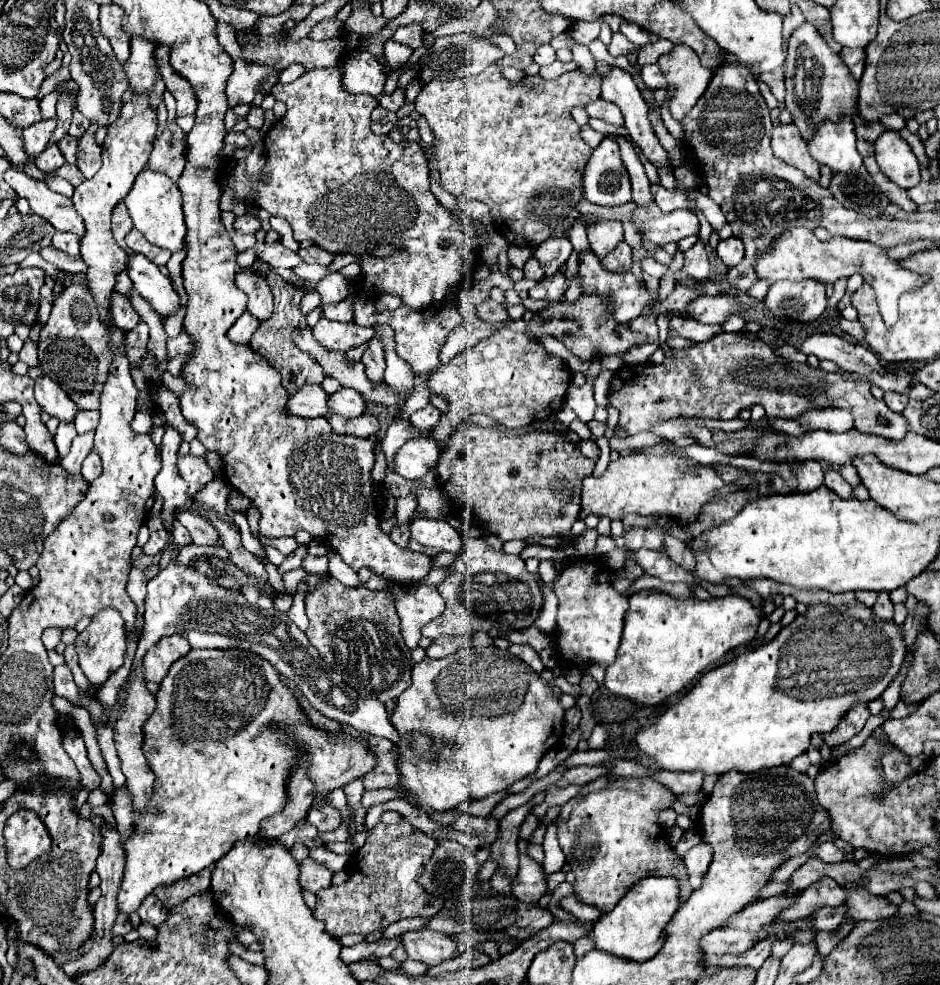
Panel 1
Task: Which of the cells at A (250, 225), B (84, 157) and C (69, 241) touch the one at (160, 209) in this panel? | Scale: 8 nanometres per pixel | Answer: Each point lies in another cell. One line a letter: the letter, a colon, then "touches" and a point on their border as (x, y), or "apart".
A: apart
B: apart
C: apart

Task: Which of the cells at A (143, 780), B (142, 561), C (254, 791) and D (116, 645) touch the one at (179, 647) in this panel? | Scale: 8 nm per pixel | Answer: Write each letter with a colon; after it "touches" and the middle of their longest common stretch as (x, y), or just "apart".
A: touches (143, 672)
B: apart
C: touches (172, 664)
D: apart

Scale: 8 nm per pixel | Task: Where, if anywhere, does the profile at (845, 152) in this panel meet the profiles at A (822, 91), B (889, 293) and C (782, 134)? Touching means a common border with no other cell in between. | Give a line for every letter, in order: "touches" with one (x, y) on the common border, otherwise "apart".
A: touches (833, 122)
B: apart
C: touches (811, 155)

